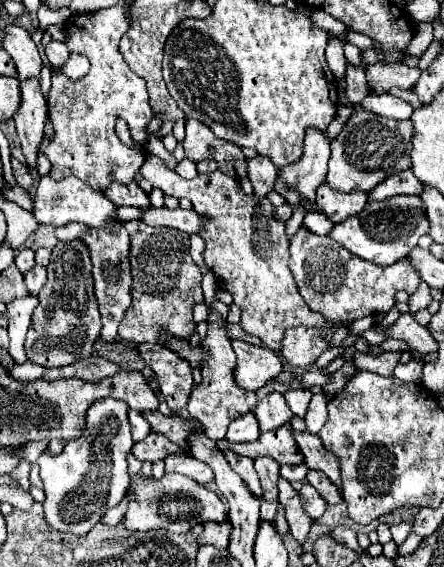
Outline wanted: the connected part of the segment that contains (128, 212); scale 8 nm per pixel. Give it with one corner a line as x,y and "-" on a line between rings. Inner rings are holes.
118,207
116,209
116,215
121,221
130,221
130,220
140,220
142,213
148,211
150,207
136,208
136,207

